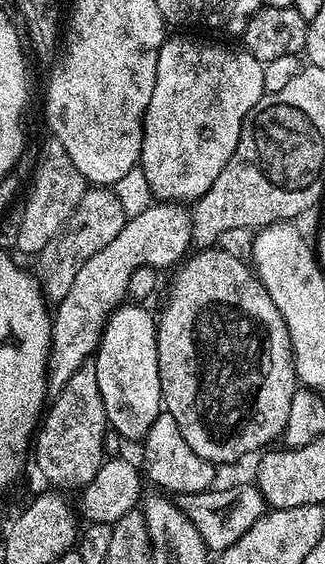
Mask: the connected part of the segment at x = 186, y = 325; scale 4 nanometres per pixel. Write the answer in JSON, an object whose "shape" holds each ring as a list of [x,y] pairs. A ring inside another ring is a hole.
{"shape":[[[219,247],[201,250],[194,256],[198,257],[191,256],[185,262],[186,270],[178,277],[178,286],[166,314],[157,318],[162,405],[165,412],[176,419],[184,443],[188,443],[200,459],[219,467],[239,462],[249,453],[265,450],[281,438],[288,423],[288,411],[292,411],[296,388],[294,344],[290,342],[284,315],[280,315],[276,303],[272,303],[272,295],[268,295],[257,273],[243,258],[233,257]],[[262,323],[268,323],[274,347],[272,355],[262,355]],[[218,405],[226,409],[226,419],[236,417],[242,421],[238,423],[238,441],[230,441],[230,437],[228,441],[220,441],[216,433],[220,415],[214,415],[220,411]]]}

